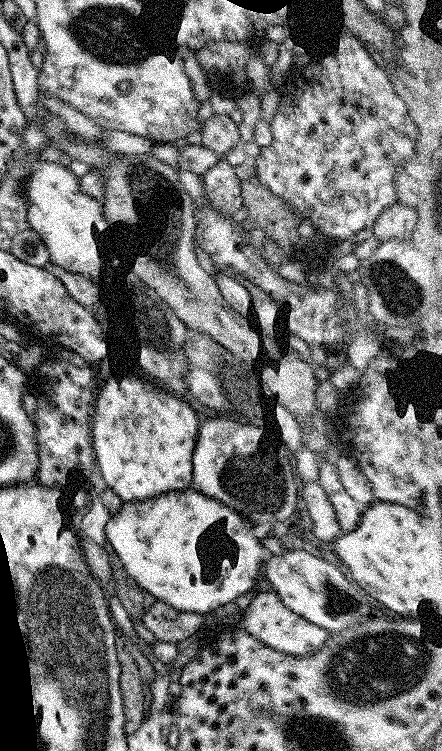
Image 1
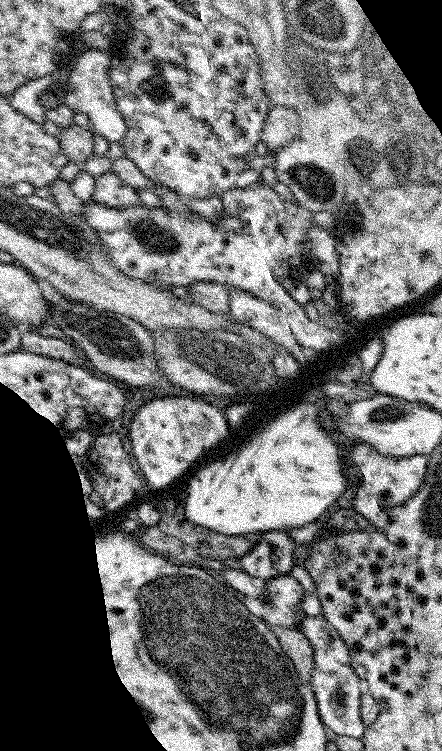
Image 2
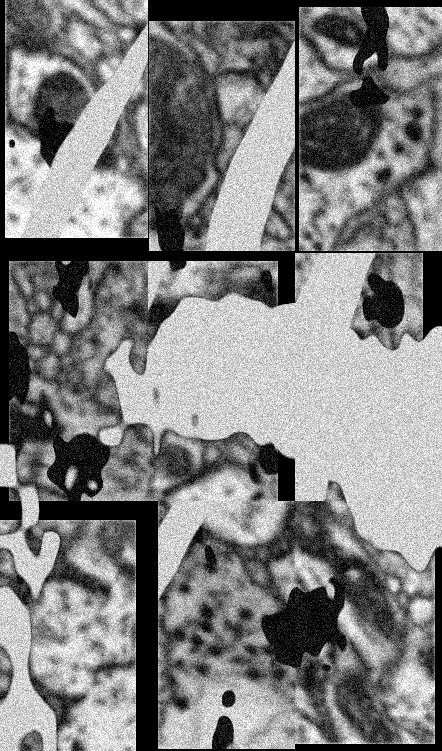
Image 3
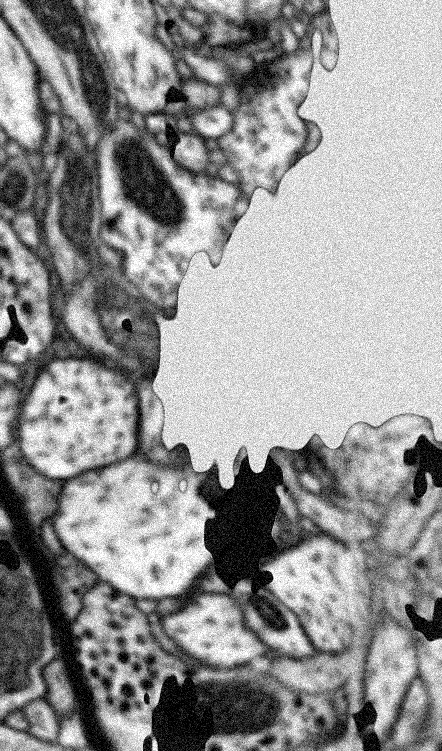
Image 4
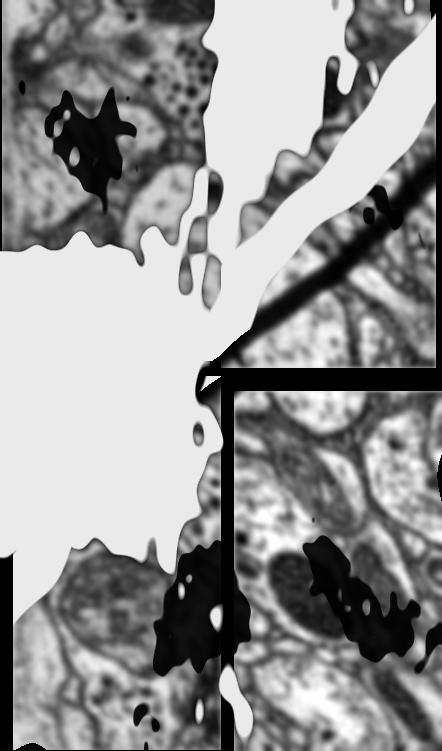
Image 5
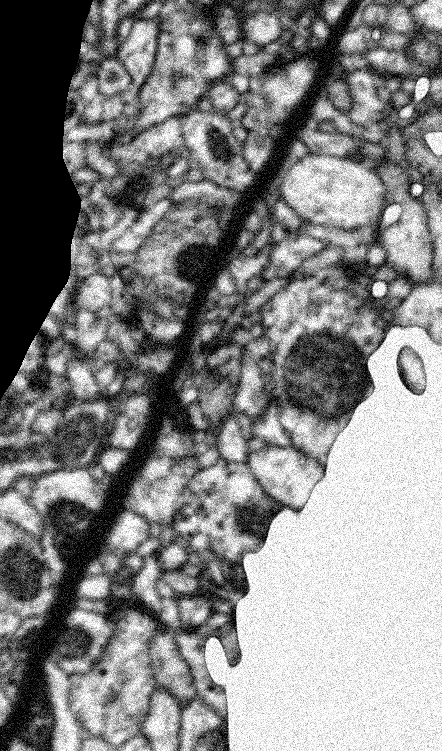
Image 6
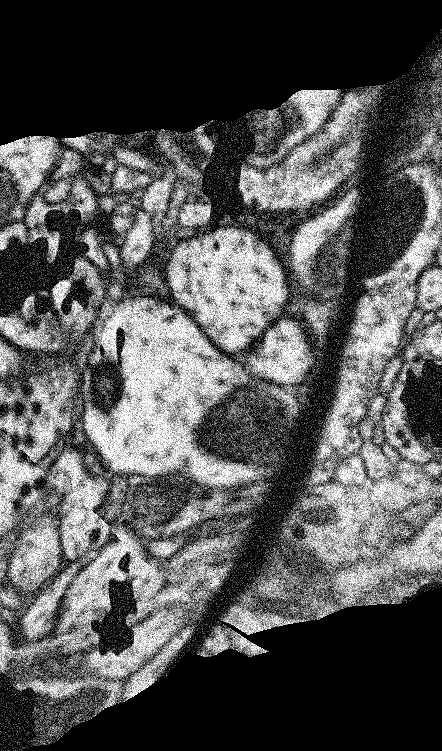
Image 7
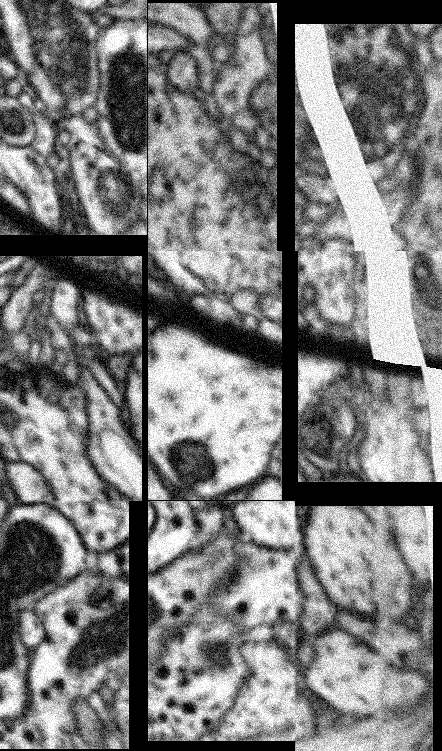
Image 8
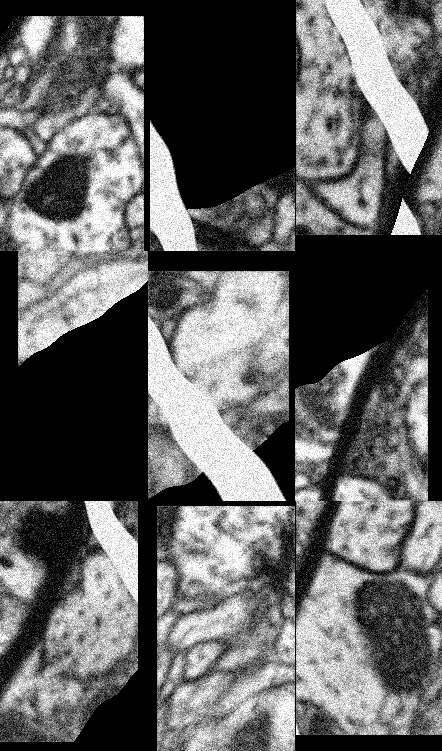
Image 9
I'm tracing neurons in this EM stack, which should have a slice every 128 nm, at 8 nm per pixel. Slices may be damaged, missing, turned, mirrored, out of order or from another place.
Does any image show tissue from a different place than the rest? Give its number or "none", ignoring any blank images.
6

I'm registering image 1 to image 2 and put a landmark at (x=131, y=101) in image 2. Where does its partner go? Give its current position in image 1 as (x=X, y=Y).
(x=285, y=119)

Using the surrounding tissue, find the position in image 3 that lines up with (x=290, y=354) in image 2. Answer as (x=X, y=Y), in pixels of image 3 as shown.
(x=105, y=53)

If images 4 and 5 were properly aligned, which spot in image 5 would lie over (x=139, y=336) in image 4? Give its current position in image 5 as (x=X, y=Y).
(x=280, y=445)

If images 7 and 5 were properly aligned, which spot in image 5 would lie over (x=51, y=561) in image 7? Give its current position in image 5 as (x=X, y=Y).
(x=88, y=95)

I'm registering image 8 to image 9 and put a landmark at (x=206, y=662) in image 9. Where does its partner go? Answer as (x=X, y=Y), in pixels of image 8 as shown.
(x=304, y=285)

